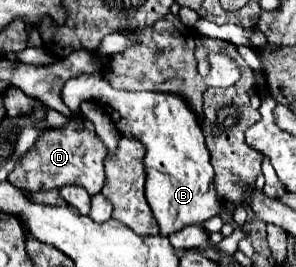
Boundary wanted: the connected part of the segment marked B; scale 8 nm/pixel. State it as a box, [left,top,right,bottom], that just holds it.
[62,72,222,236]

